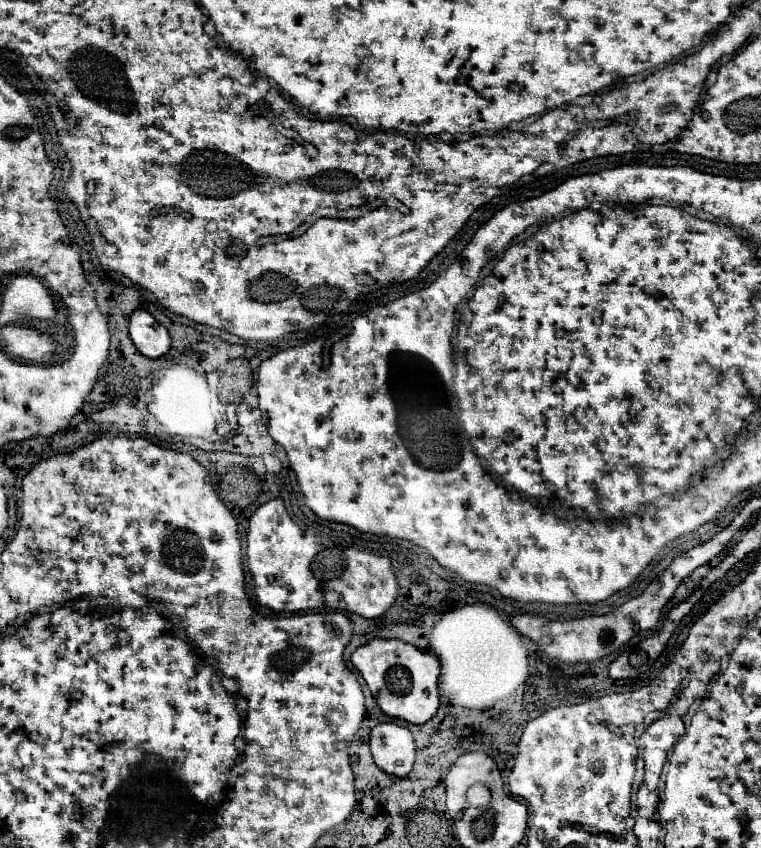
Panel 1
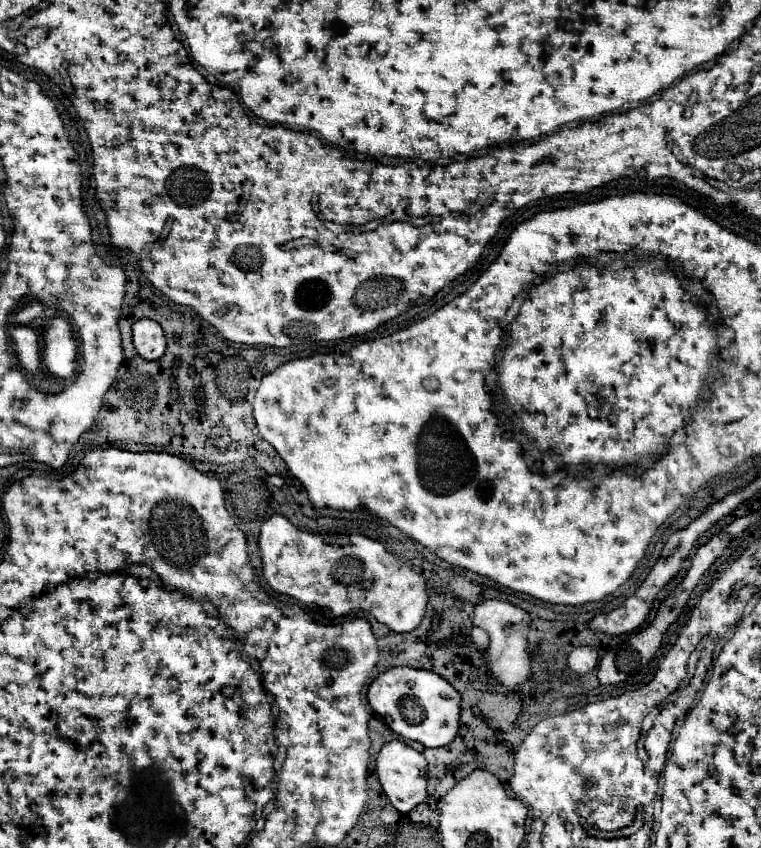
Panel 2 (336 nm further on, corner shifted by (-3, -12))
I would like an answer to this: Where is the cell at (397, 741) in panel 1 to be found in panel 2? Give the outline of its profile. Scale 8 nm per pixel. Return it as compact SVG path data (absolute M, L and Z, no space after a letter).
M394 740L394 742L388 742L382 746L382 750L378 752L378 758L376 758L376 774L378 774L378 780L384 788L384 792L390 798L392 806L398 812L406 814L412 808L416 808L420 802L426 800L426 784L428 784L426 782L426 760L418 750L406 746L404 742Z

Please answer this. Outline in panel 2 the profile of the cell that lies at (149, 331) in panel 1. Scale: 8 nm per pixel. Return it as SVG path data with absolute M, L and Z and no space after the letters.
M142 318L134 322L134 344L138 354L144 360L158 360L162 358L166 350L166 338L164 330L160 328L158 322L150 318Z

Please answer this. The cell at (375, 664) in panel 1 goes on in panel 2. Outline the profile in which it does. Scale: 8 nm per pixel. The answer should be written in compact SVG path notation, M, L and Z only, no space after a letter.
M408 666L384 670L372 680L368 688L368 702L396 734L416 740L426 748L450 744L460 728L460 694L450 682L430 670Z

